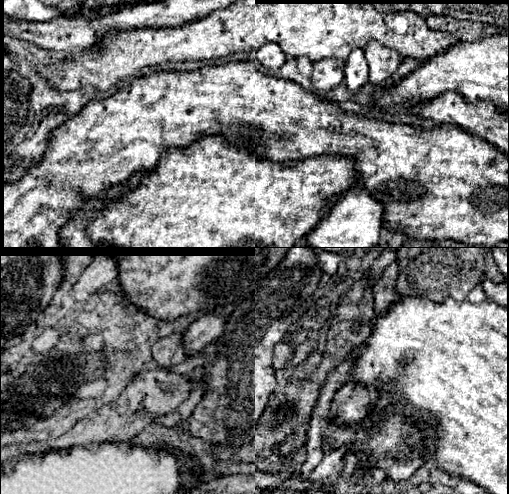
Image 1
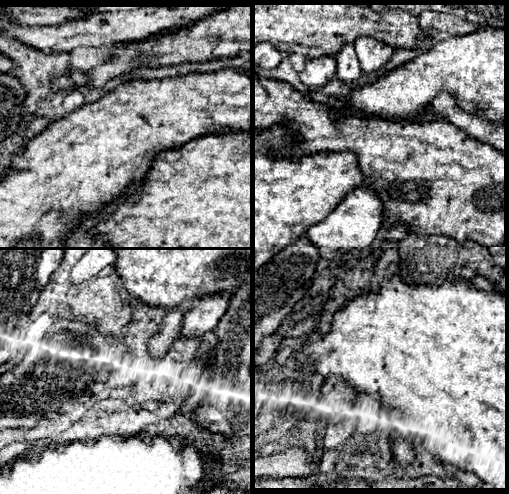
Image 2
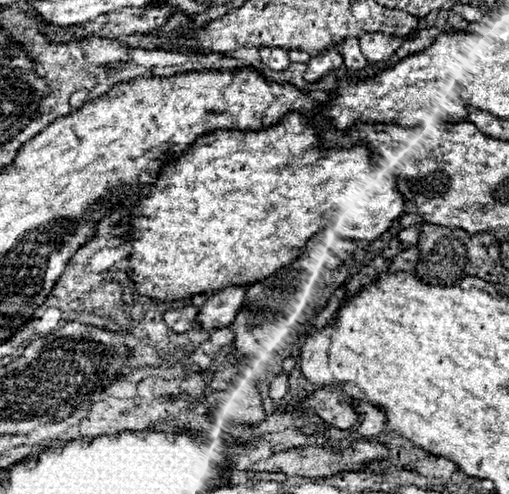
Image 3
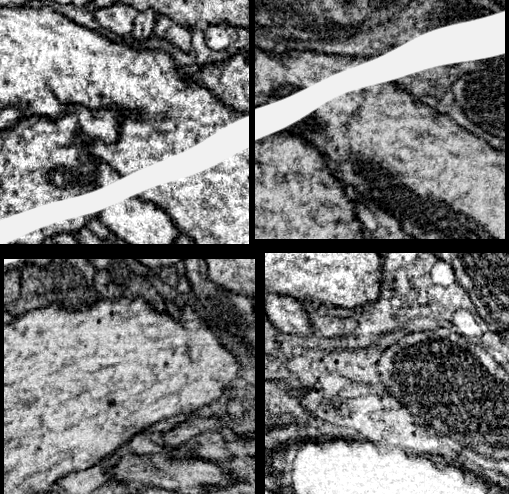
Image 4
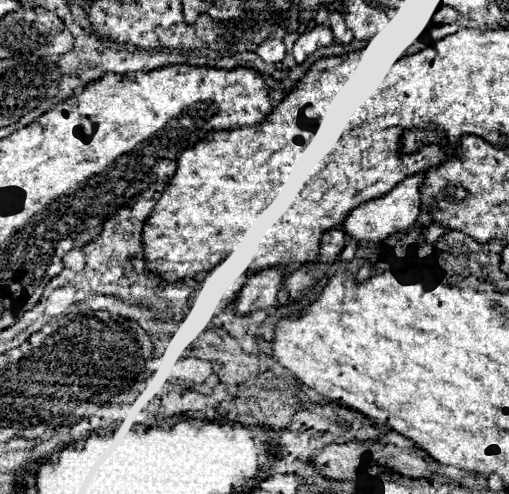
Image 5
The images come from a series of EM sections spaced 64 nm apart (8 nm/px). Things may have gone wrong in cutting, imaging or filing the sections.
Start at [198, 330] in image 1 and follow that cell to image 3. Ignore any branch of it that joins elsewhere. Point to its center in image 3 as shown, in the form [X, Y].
[222, 308]

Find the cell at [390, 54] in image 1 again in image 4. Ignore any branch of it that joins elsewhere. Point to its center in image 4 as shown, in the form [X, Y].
[118, 17]

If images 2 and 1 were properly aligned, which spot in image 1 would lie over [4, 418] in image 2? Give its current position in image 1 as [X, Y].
[6, 422]

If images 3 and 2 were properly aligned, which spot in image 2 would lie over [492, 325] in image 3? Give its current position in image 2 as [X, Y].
[482, 321]

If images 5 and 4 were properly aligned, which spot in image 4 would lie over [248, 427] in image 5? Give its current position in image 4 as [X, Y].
[277, 436]

